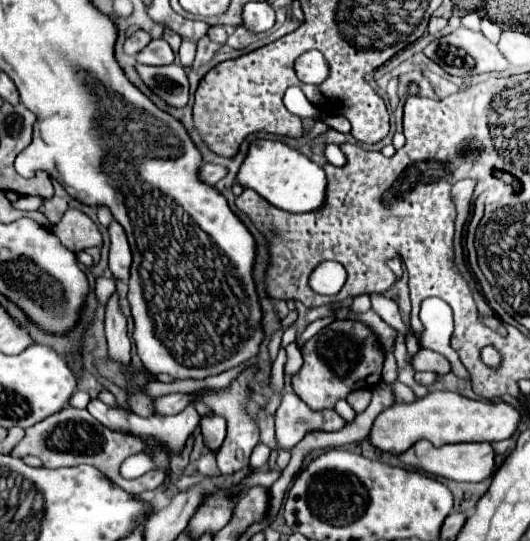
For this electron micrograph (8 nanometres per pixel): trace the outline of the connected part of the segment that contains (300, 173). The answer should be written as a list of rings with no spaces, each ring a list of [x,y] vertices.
[[[255,139],[249,145],[247,157],[243,159],[235,181],[245,187],[257,191],[271,205],[289,211],[289,213],[305,213],[321,207],[325,199],[325,173],[319,165],[309,161],[301,151],[289,147],[283,141],[273,139]]]

